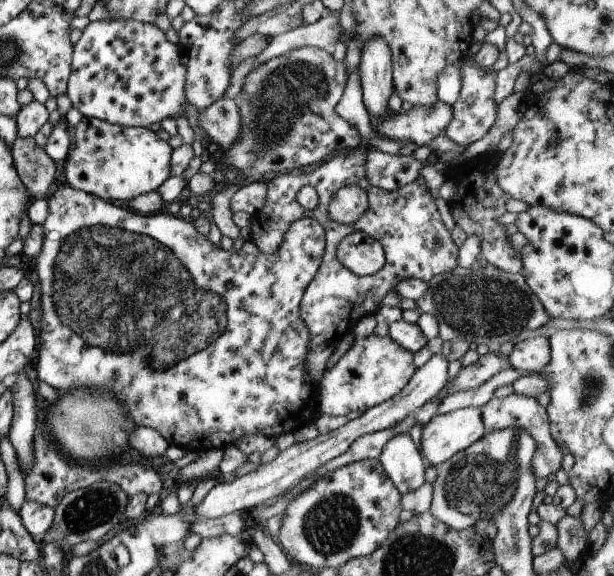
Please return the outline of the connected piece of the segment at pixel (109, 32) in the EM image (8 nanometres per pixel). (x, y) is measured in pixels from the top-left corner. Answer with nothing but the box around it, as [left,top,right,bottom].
[64,20,187,127]

